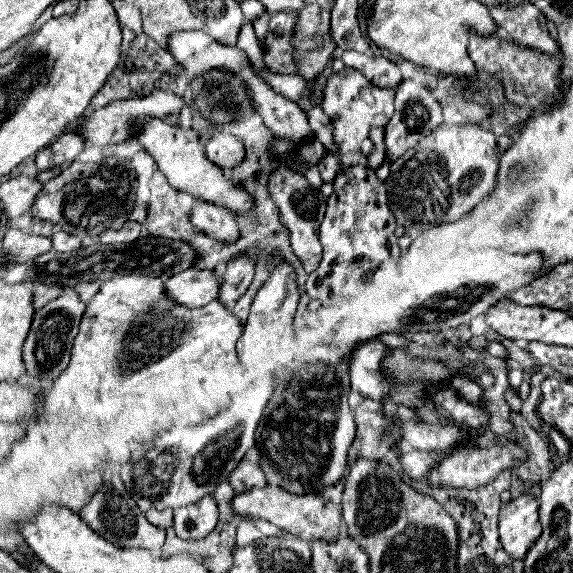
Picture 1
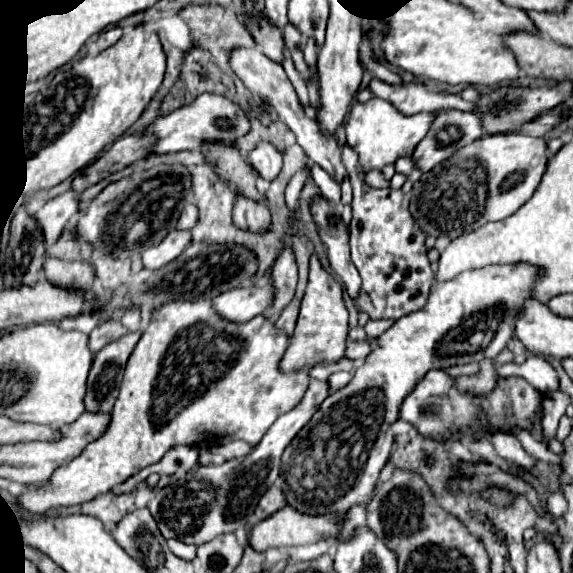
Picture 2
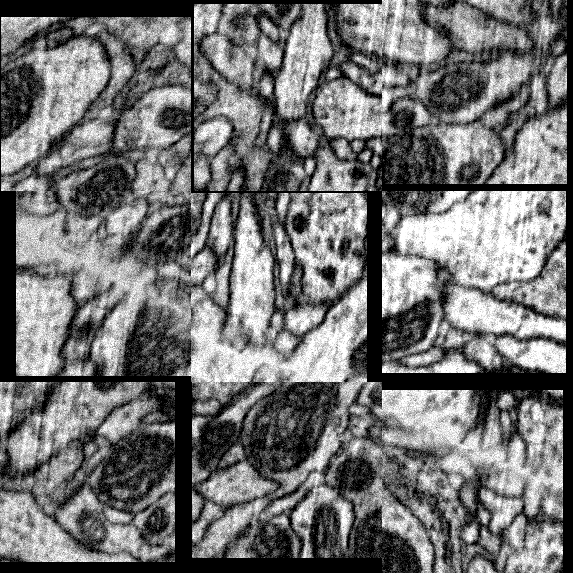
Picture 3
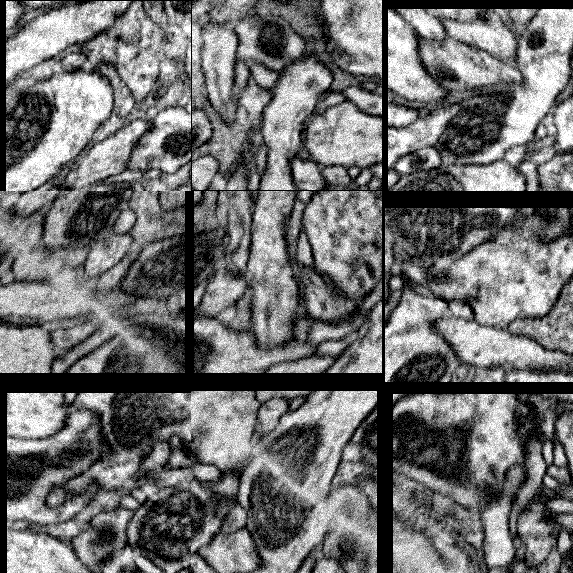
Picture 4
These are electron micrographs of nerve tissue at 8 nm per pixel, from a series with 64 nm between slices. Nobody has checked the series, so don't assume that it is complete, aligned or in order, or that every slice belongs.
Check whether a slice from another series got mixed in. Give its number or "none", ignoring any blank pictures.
none

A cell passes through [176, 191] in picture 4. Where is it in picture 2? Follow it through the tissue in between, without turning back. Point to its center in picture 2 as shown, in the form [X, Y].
[250, 216]

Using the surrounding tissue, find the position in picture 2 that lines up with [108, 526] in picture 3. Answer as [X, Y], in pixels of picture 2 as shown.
[169, 558]

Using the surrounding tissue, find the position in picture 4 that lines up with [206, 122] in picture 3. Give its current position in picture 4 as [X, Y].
[197, 157]

